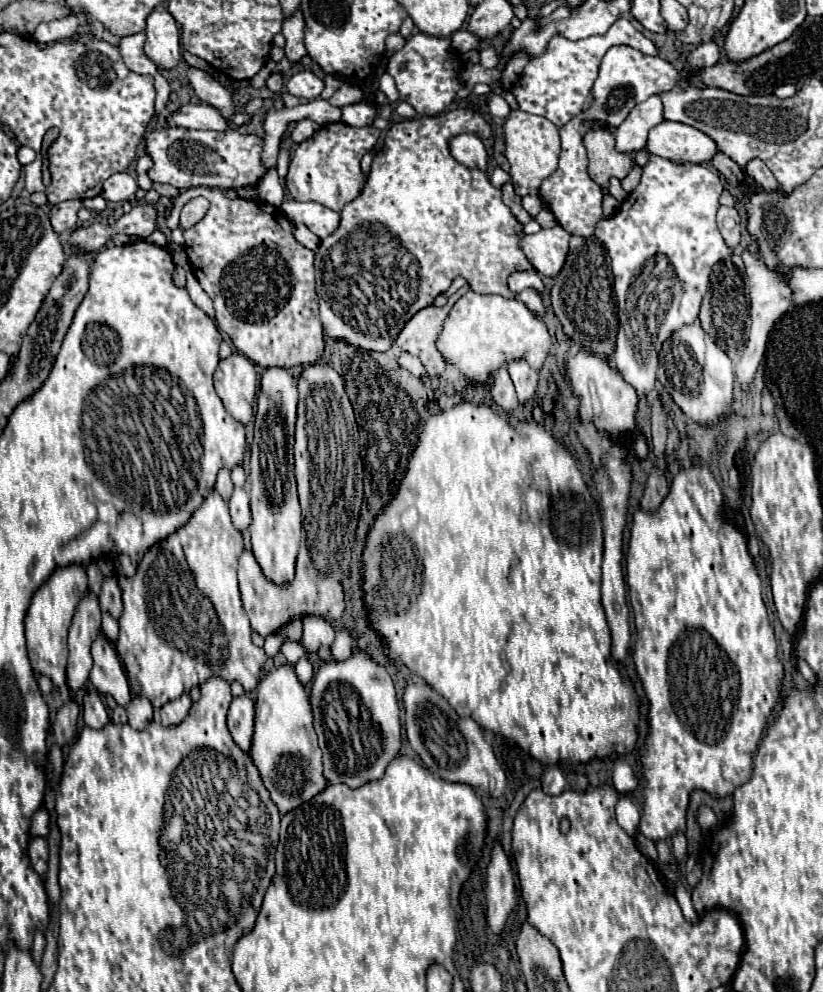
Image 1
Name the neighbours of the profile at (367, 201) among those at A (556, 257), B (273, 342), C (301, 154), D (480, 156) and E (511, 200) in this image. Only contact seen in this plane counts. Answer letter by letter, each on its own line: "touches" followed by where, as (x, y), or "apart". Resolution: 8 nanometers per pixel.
A: touches (524, 253)
B: touches (316, 294)
C: touches (356, 196)
D: touches (456, 159)
E: touches (510, 208)

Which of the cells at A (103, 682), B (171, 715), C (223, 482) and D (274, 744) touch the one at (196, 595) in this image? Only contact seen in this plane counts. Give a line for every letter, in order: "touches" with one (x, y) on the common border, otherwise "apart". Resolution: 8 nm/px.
A: touches (123, 668)
B: touches (173, 699)
C: touches (220, 494)
D: touches (258, 682)

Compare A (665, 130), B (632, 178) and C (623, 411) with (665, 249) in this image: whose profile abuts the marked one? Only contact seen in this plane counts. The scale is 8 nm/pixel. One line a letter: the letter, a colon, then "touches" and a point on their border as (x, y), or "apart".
A: touches (677, 161)
B: touches (638, 182)
C: touches (626, 381)

